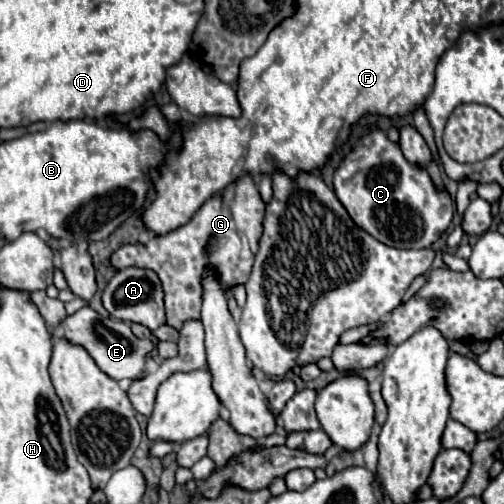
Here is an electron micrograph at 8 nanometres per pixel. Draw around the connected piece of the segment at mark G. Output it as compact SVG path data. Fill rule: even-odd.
M242 175L238 181L232 181L226 185L226 189L210 199L204 201L204 205L196 211L196 215L182 227L166 233L166 235L156 235L146 243L136 243L136 245L124 245L114 251L112 255L112 265L116 269L124 267L150 267L158 273L164 293L166 293L166 323L180 329L184 321L188 319L200 319L200 303L202 303L202 289L200 289L200 273L204 265L214 265L220 273L220 283L228 291L232 285L246 283L250 277L250 269L254 263L254 255L258 251L258 239L262 235L262 217L264 217L264 201L258 193L258 187L252 179L252 175Z

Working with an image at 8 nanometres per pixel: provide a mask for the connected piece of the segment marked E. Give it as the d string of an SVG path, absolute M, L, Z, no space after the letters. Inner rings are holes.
M84 307L80 311L76 311L74 315L66 317L66 321L62 323L62 331L66 335L66 339L70 343L82 345L88 355L96 361L96 365L112 379L120 381L120 379L142 379L144 377L144 367L146 361L150 359L150 353L154 349L160 349L160 341L154 343L152 339L138 339L132 331L130 331L130 323L126 321L118 321L118 319L110 319L110 317L102 317L100 313L96 313L90 307Z

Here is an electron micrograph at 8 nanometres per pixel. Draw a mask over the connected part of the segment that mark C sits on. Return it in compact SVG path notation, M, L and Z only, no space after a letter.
M378 127L368 131L366 135L362 135L354 143L350 153L344 155L344 159L340 161L340 165L334 171L332 183L334 183L334 191L340 199L340 203L346 207L352 221L388 247L426 249L434 241L440 239L440 235L448 229L448 225L454 217L454 201L448 195L448 191L438 189L424 167L418 167L418 165L406 161L400 151L400 145L390 141L388 135L384 131L380 131Z

